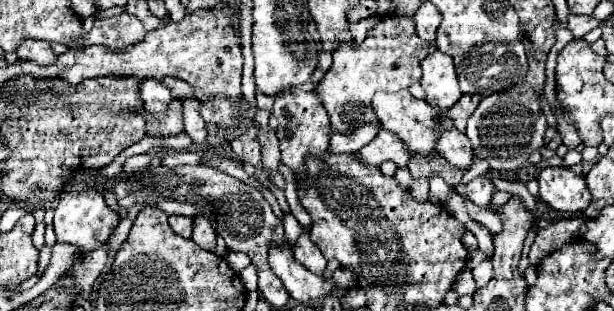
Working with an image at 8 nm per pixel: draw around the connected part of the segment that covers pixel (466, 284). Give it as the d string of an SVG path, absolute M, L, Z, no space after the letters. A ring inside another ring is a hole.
M462 270L460 274L458 274L458 278L456 278L456 282L454 282L454 286L452 286L452 290L456 292L456 294L474 294L476 292L476 280L474 280L474 276L472 276L472 270Z

